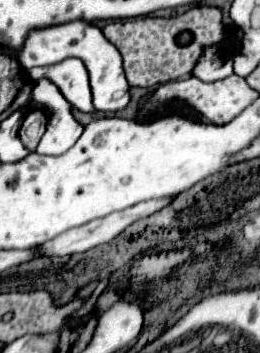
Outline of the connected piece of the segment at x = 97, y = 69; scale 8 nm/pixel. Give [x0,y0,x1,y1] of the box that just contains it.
[18,23,130,113]

